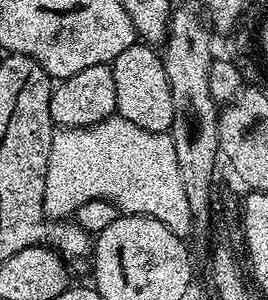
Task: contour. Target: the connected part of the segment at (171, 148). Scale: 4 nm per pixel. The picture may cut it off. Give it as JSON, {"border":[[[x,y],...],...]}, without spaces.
{"border":[[[114,116],[103,120],[94,126],[80,126],[79,128],[61,128],[54,133],[51,140],[51,156],[47,164],[47,176],[45,177],[45,216],[50,220],[65,220],[65,217],[76,215],[77,209],[91,200],[107,200],[117,207],[121,214],[138,214],[159,220],[175,232],[175,236],[188,239],[193,234],[193,217],[191,216],[191,204],[187,204],[187,195],[183,188],[183,179],[179,172],[179,160],[175,160],[175,144],[168,132],[147,132],[147,128],[139,128],[139,124],[131,124],[131,120],[123,120]]]}

